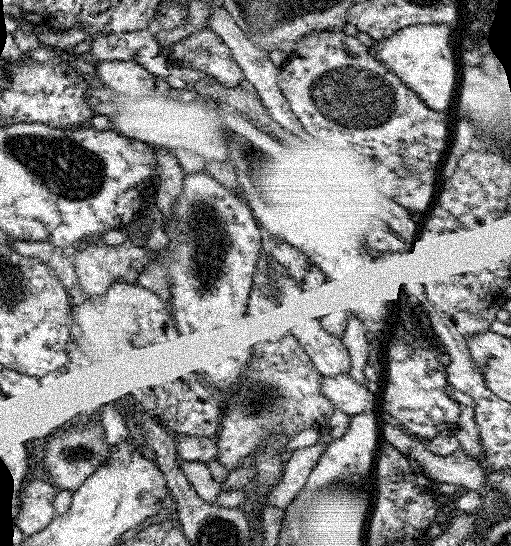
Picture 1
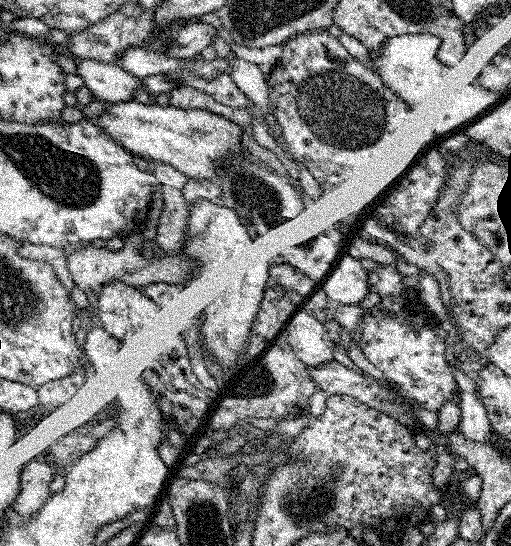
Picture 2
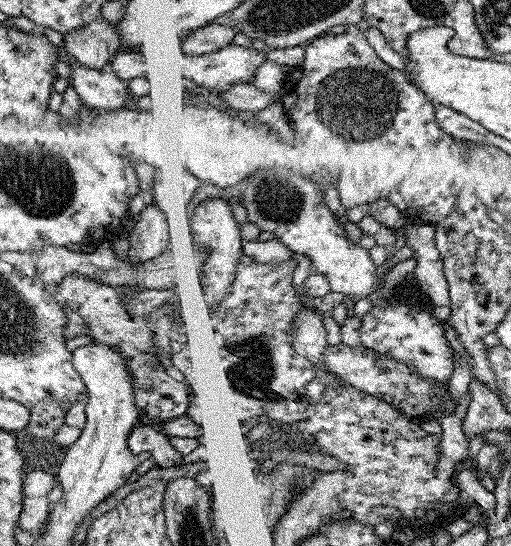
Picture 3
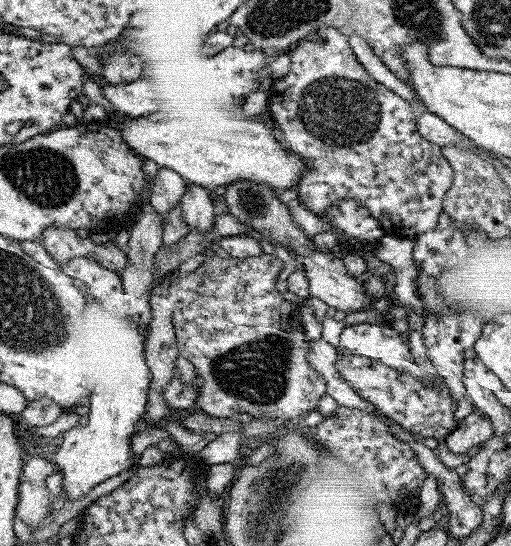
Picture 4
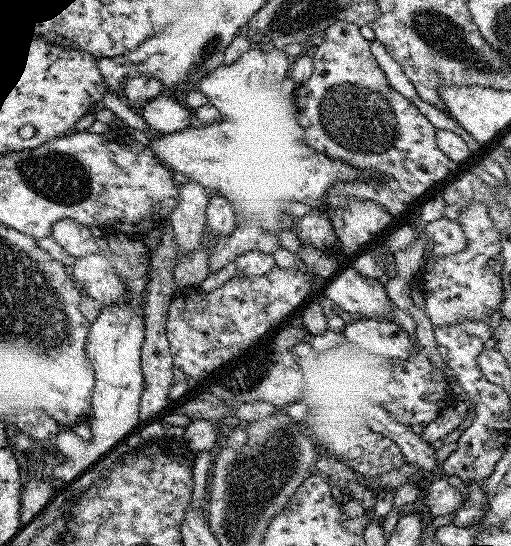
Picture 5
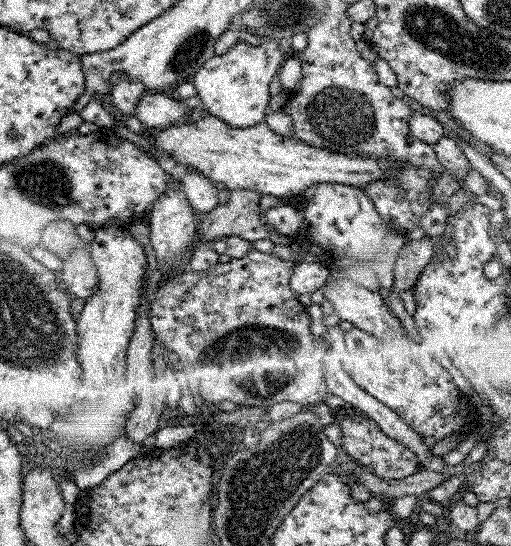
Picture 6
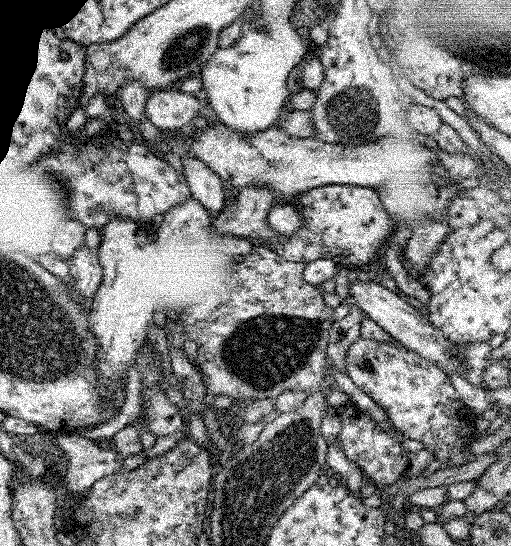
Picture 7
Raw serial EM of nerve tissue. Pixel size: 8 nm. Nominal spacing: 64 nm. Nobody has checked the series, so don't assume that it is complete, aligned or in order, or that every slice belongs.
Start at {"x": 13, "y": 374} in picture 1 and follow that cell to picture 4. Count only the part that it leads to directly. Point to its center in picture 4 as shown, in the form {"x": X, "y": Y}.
{"x": 3, "y": 399}

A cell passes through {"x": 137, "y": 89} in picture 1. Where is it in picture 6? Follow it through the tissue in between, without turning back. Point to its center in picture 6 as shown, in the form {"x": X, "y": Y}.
{"x": 156, "y": 110}

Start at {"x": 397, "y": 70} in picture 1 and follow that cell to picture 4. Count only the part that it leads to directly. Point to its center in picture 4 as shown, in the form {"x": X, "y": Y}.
{"x": 507, "y": 117}

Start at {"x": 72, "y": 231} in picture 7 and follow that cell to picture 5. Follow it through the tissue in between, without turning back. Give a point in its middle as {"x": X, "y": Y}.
{"x": 74, "y": 239}

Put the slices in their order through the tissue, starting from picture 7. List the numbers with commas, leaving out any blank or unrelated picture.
7, 6, 5, 4, 3, 2, 1

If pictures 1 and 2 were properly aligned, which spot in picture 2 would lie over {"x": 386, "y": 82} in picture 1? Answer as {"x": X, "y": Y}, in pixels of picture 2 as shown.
{"x": 372, "y": 92}

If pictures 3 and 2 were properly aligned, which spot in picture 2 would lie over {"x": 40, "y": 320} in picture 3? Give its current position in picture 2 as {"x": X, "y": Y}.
{"x": 57, "y": 305}

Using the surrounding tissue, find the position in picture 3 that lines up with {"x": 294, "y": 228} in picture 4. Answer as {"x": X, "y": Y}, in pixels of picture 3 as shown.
{"x": 323, "y": 226}

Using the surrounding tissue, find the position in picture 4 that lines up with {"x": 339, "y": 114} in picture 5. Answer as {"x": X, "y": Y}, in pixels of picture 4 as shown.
{"x": 321, "y": 108}

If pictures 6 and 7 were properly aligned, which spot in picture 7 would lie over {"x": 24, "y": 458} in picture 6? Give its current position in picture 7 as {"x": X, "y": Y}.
{"x": 11, "y": 463}

